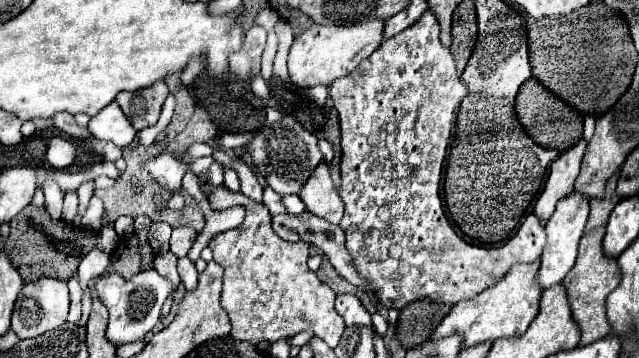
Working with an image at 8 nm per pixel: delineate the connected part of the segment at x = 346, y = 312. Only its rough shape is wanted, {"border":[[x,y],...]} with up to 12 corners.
{"border":[[338,294],[336,310],[346,324],[372,324],[354,294]]}

